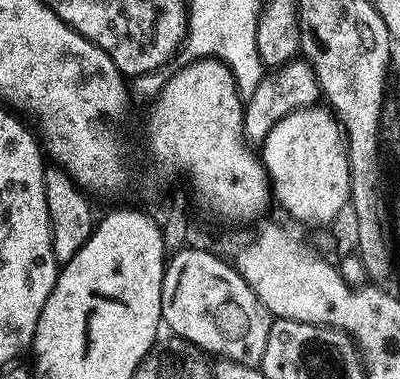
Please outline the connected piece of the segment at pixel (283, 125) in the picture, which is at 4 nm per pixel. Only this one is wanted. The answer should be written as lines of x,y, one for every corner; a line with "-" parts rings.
309,108
296,110
277,121
273,130
265,136
262,143
262,161
268,171
271,193
280,201
280,206
292,218
300,222
331,223
338,216
338,210
350,201
352,192
352,173
348,171
348,151
342,127
327,109

